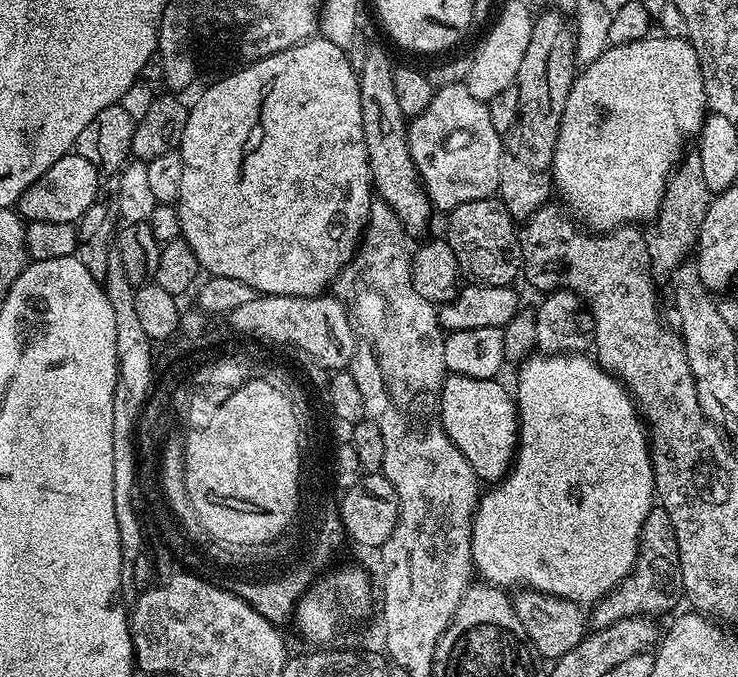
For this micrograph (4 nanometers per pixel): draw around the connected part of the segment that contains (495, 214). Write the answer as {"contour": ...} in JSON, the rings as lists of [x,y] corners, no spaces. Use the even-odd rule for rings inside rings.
{"contour":[[[498,198],[475,200],[459,204],[448,216],[448,245],[454,250],[454,258],[460,263],[460,271],[477,284],[490,286],[512,286],[522,276],[524,259],[520,245],[517,221],[506,210]]]}

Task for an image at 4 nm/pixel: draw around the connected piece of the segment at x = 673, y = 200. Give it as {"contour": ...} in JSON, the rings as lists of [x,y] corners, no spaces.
{"contour":[[[689,151],[673,170],[664,191],[662,206],[655,220],[651,221],[649,228],[652,229],[647,229],[646,232],[653,273],[671,274],[693,253],[697,247],[699,228],[702,226],[702,220],[706,217],[707,208],[711,206],[713,197],[714,193],[707,188],[705,175],[702,174],[702,158],[699,151]]]}

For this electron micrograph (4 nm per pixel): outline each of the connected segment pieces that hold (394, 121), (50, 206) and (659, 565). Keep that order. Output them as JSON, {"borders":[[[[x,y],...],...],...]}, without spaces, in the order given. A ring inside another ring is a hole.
{"borders":[[[[372,44],[367,51],[366,63],[359,70],[358,79],[362,102],[362,130],[366,138],[368,165],[372,167],[372,186],[379,199],[386,201],[394,214],[398,214],[409,237],[423,237],[423,232],[427,230],[434,215],[434,209],[420,180],[420,172],[414,166],[414,158],[410,158],[409,121],[402,114],[402,106],[398,106],[398,93],[394,90],[396,68],[382,45]]],[[[75,150],[68,155],[58,158],[46,174],[42,174],[20,195],[14,208],[25,221],[31,222],[66,222],[76,224],[90,210],[90,206],[100,195],[102,173],[86,158],[82,158]]],[[[654,506],[644,523],[644,533],[640,535],[640,557],[636,559],[632,573],[611,594],[596,601],[590,620],[593,625],[603,626],[631,616],[652,618],[658,615],[655,612],[662,614],[672,609],[684,595],[676,531],[667,510]]]]}

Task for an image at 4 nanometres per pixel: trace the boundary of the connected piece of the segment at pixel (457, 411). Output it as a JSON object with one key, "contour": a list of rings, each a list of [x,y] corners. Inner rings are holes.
{"contour":[[[449,375],[444,382],[440,395],[440,420],[449,438],[462,450],[466,462],[475,470],[476,475],[484,482],[499,482],[508,475],[513,463],[518,441],[520,439],[520,417],[511,391],[500,385],[499,379],[479,380],[465,376]]]}

